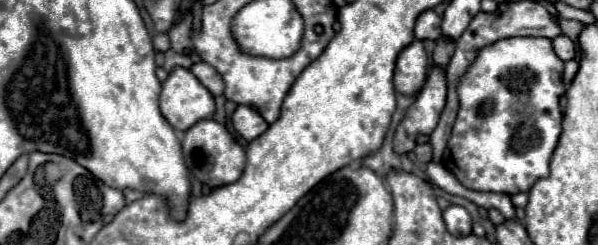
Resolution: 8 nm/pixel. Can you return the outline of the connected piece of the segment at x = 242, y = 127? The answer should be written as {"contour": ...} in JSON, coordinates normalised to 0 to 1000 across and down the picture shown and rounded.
{"contour":[[[400,429],[390,461],[390,518],[393,535],[410,567],[410,576],[420,576],[426,559],[433,559],[446,518],[450,502],[420,437],[410,437],[410,429]]]}

